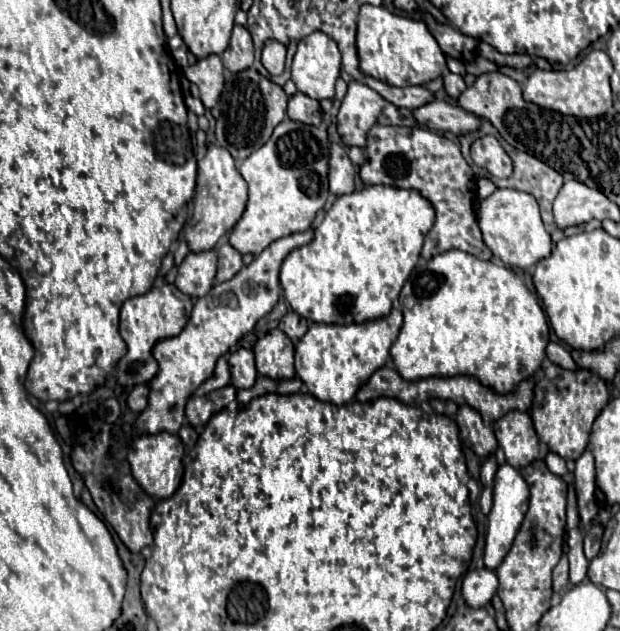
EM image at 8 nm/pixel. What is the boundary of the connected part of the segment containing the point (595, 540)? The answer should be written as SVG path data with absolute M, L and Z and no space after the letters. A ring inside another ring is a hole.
M592 524L584 536L584 554L588 560L592 560L600 552L600 542L602 542L602 526Z

